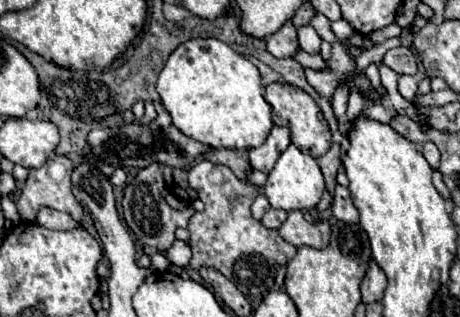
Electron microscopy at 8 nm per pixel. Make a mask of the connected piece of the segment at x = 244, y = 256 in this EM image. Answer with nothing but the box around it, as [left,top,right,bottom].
[189,160,297,296]

